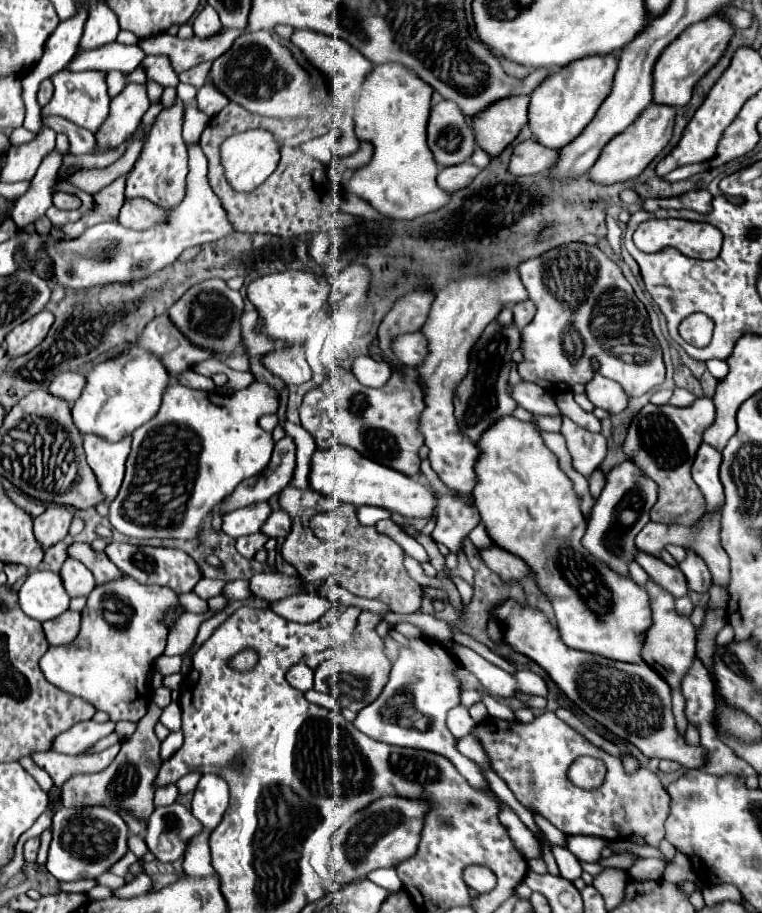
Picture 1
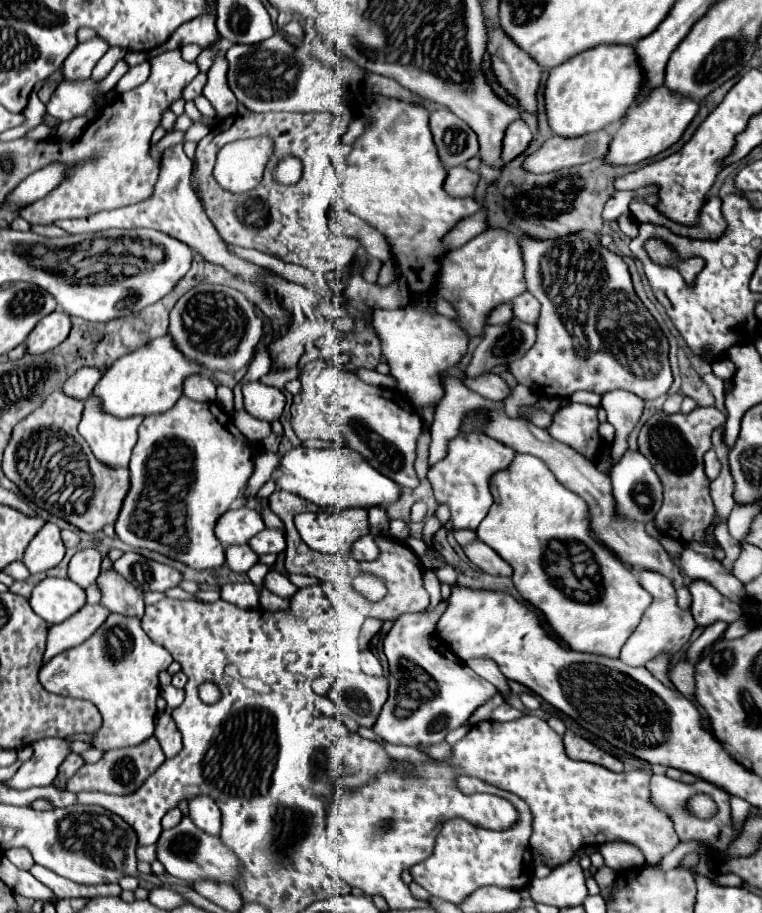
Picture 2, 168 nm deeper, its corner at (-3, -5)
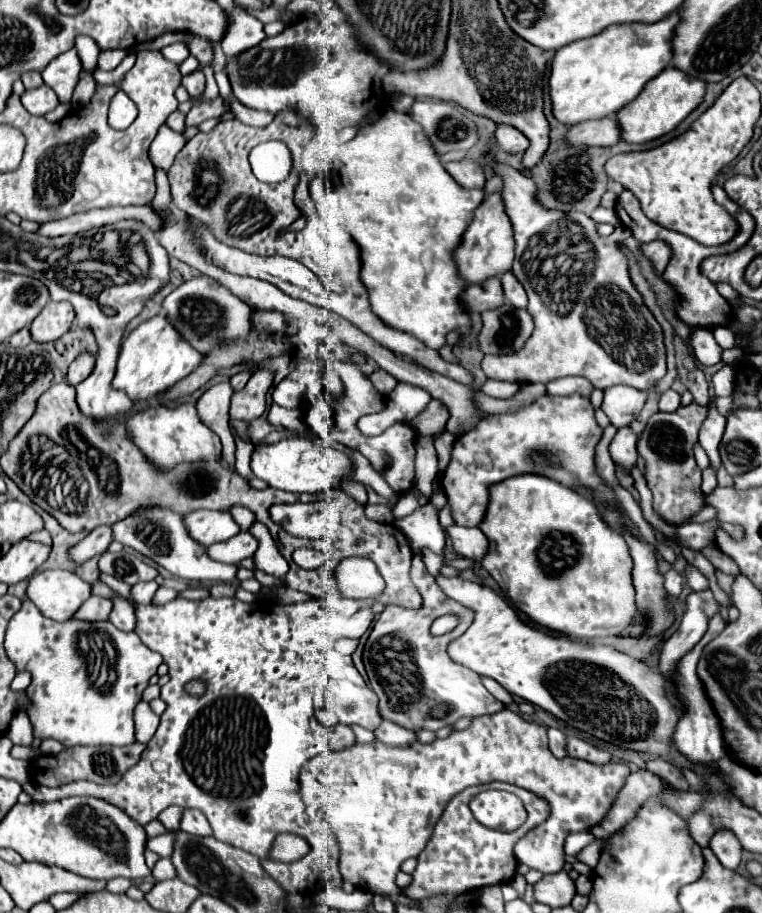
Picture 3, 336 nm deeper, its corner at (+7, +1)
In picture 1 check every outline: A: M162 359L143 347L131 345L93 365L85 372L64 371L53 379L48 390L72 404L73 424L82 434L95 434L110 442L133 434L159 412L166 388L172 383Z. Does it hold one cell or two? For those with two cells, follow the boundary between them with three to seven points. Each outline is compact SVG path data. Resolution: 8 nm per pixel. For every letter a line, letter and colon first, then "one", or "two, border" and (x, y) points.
A: two, border (86, 373), (84, 387), (73, 404)

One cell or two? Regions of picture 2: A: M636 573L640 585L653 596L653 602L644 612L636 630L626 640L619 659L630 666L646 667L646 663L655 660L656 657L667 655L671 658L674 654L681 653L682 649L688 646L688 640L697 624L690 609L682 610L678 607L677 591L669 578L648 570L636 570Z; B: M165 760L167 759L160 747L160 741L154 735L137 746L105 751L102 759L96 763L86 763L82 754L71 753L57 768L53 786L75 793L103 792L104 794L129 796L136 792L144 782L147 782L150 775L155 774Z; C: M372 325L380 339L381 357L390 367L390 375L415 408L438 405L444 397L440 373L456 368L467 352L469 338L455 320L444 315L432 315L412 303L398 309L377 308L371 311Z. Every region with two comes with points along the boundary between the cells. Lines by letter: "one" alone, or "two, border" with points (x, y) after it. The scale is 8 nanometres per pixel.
A: one
B: two, border (87, 763), (67, 782), (67, 790)
C: one

